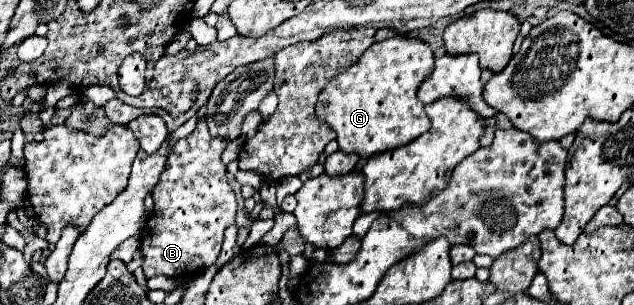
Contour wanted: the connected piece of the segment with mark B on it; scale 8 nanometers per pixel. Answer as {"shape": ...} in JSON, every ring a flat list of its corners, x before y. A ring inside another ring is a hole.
{"shape":[[204,118,196,130,178,140,168,156,166,170,160,176,152,196,154,214,142,230,142,270,146,278,162,274,168,278,188,278,212,266,220,254,224,230,236,220,236,196,226,180,226,166,220,156,226,140,210,136]]}

